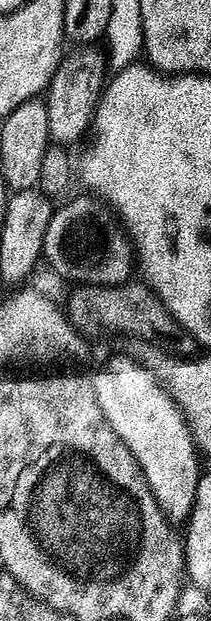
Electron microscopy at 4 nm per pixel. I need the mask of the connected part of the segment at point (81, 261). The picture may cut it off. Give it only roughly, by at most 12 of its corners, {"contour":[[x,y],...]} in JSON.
{"contour":[[96,195],[54,208],[41,244],[61,277],[123,285],[135,250]]}

